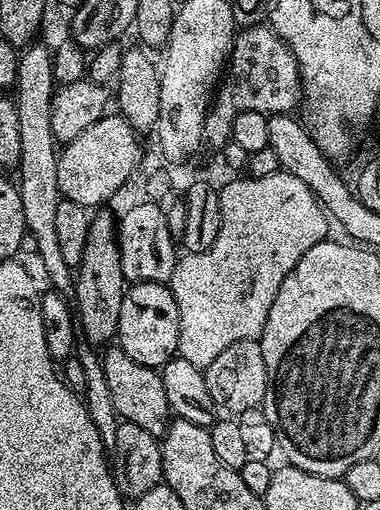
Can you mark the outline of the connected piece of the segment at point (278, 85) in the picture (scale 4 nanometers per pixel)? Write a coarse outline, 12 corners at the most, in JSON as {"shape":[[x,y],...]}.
{"shape":[[266,24],[236,33],[203,142],[231,141],[241,112],[290,114],[299,65]]}

